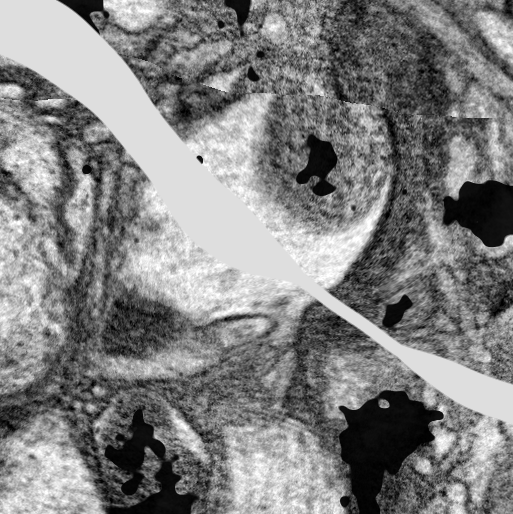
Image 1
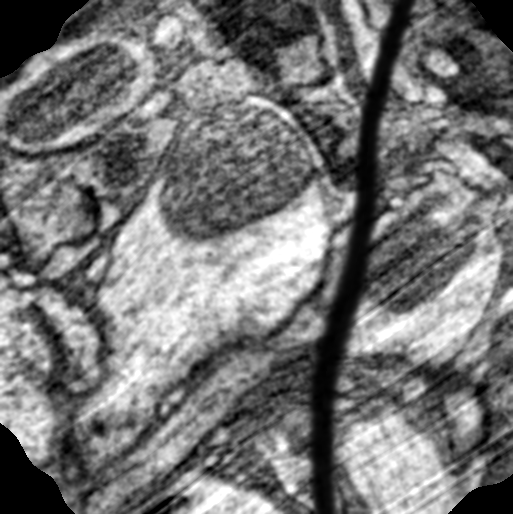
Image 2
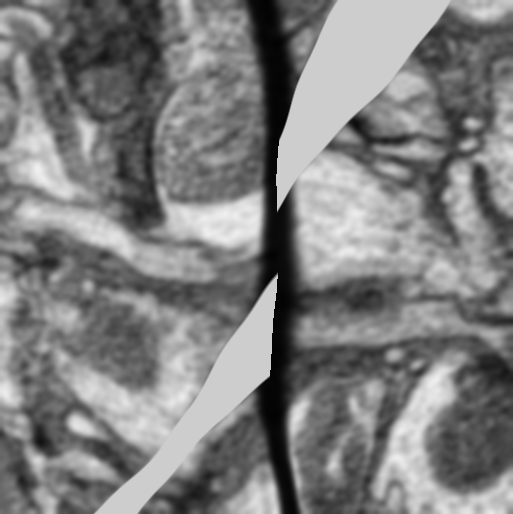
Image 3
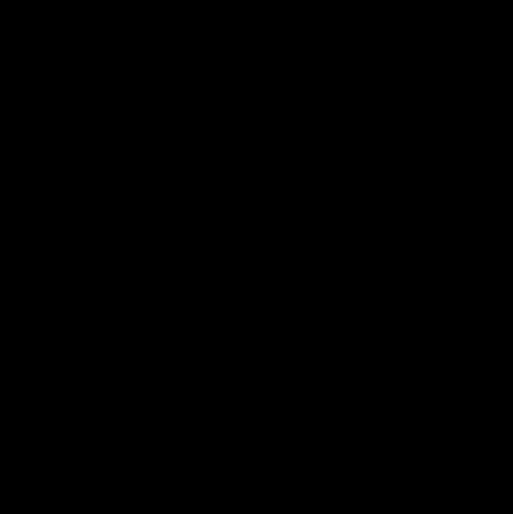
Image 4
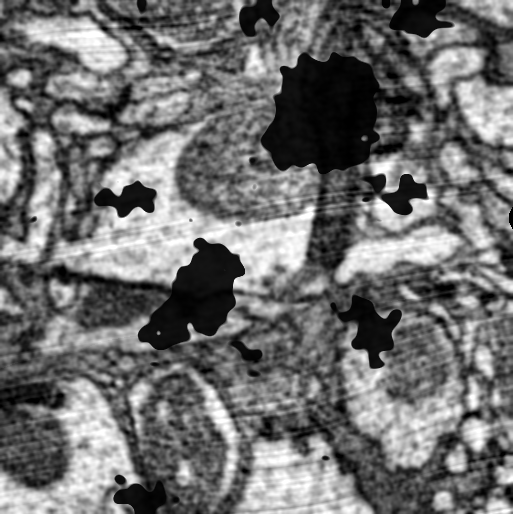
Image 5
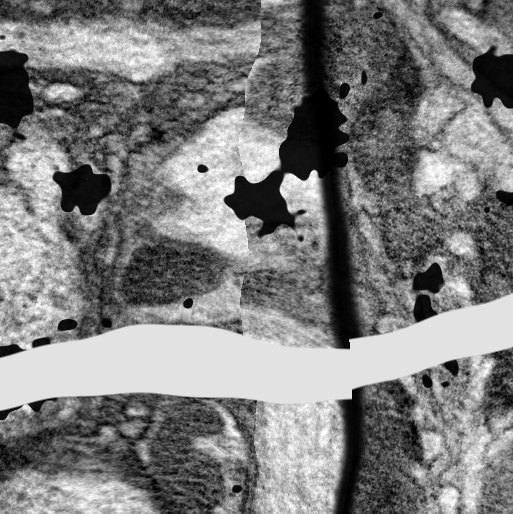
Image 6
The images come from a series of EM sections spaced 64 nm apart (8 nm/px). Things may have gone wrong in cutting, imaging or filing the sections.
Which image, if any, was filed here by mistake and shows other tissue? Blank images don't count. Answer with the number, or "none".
none

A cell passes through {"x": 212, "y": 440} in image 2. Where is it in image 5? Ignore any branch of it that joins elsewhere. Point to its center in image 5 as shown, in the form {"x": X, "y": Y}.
{"x": 127, "y": 364}

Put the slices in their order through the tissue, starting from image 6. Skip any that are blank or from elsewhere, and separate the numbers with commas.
6, 1, 5, 3, 2

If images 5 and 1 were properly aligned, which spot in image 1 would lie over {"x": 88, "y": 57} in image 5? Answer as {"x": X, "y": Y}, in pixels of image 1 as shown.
{"x": 118, "y": 12}

